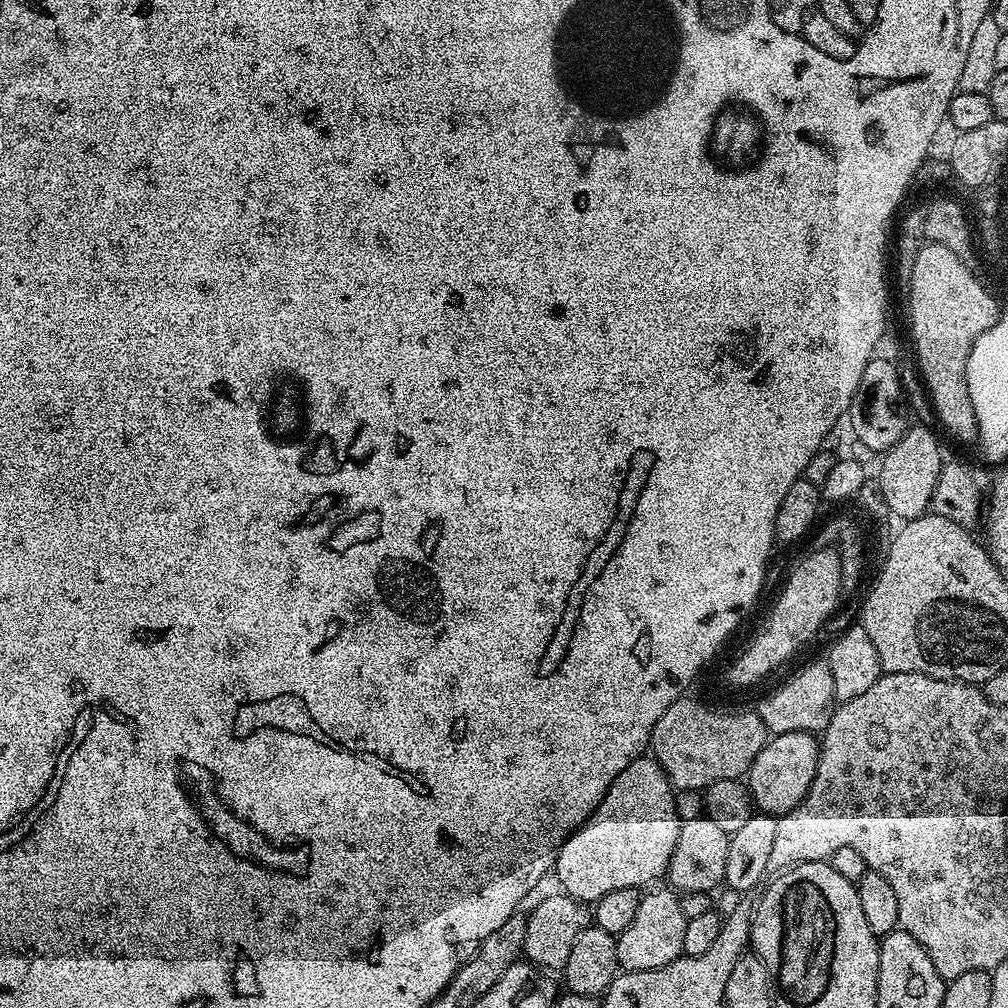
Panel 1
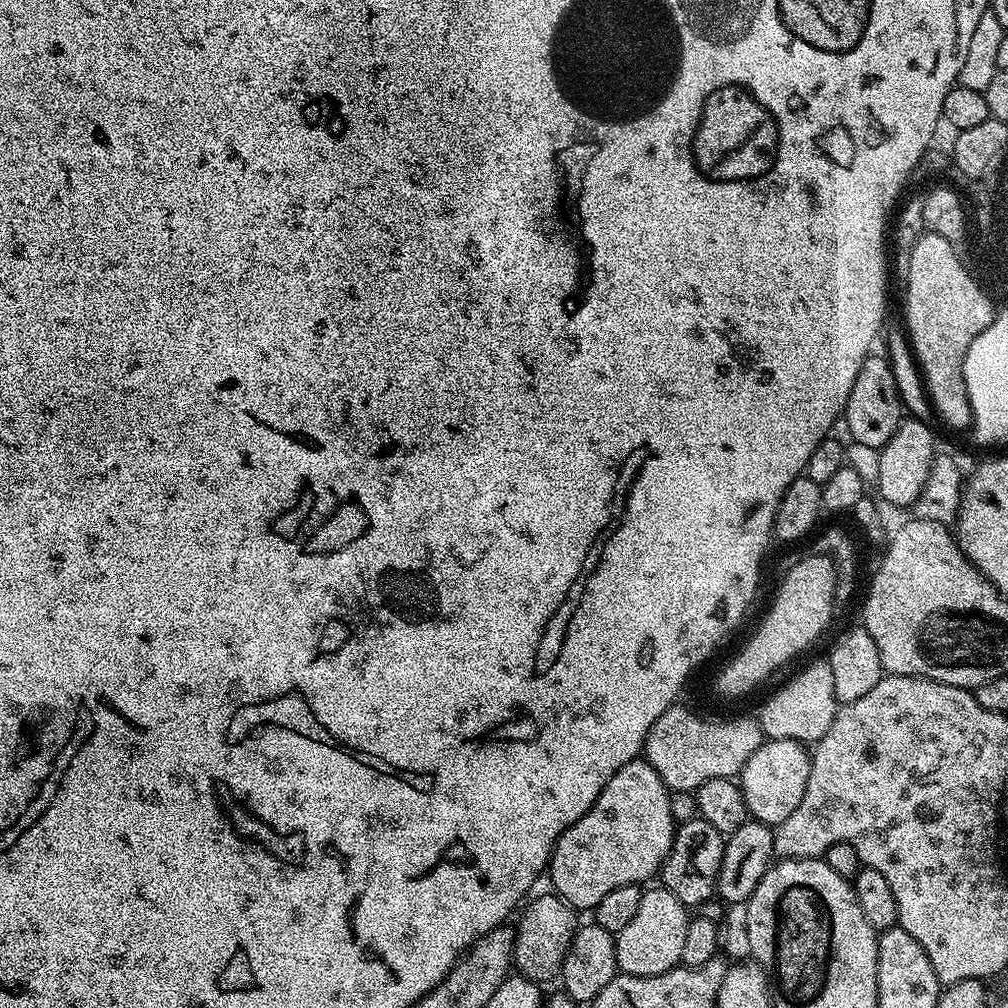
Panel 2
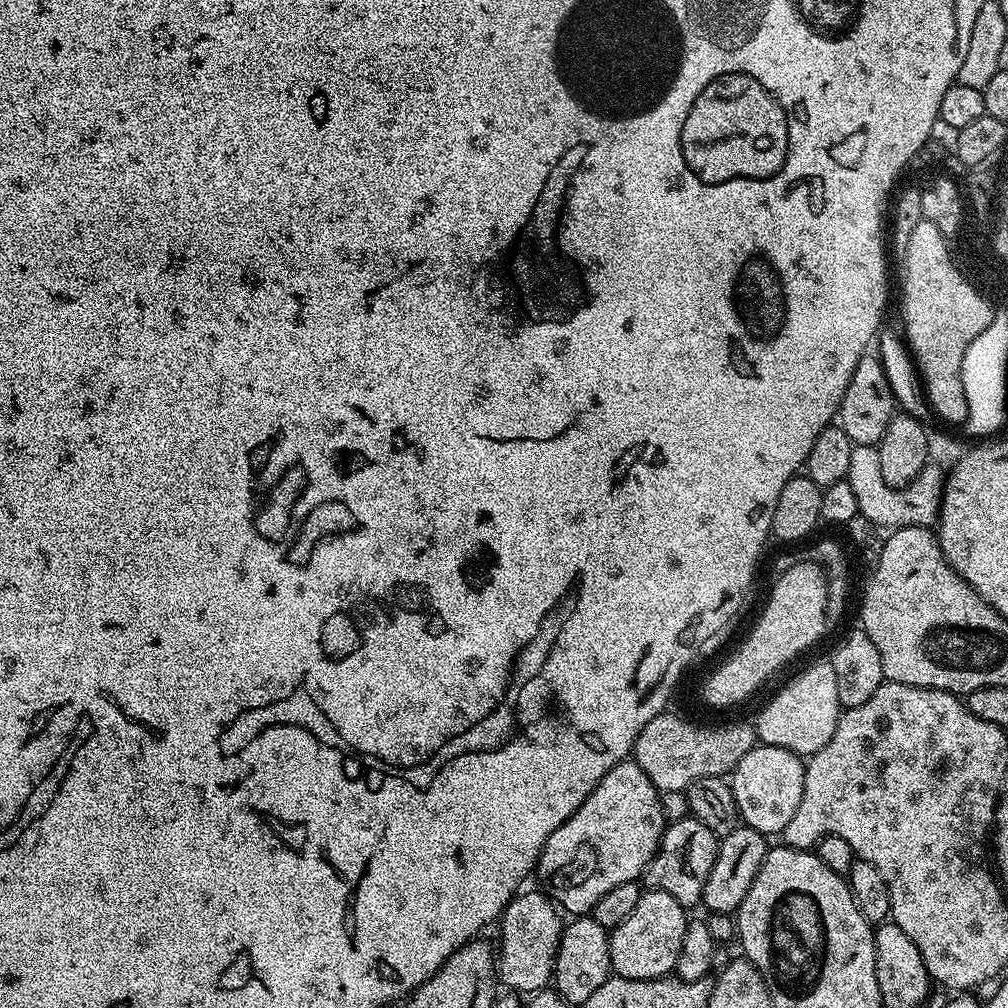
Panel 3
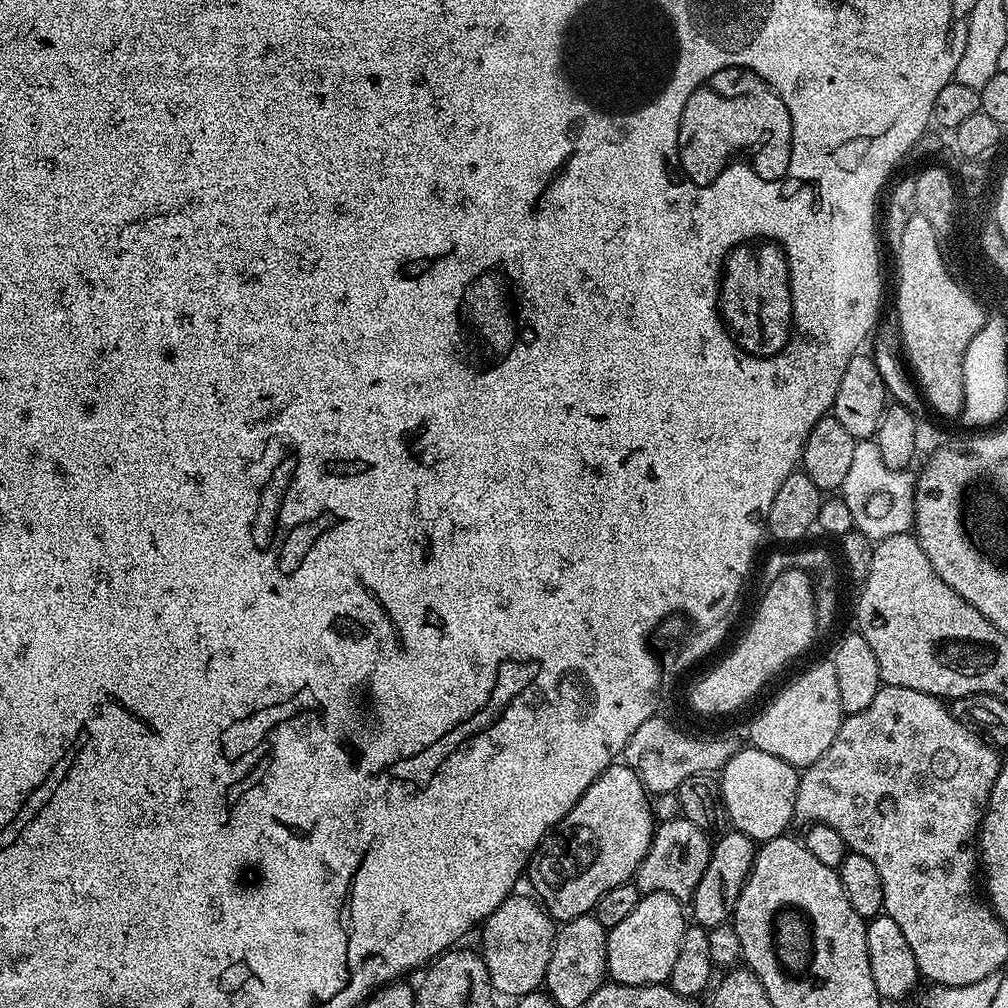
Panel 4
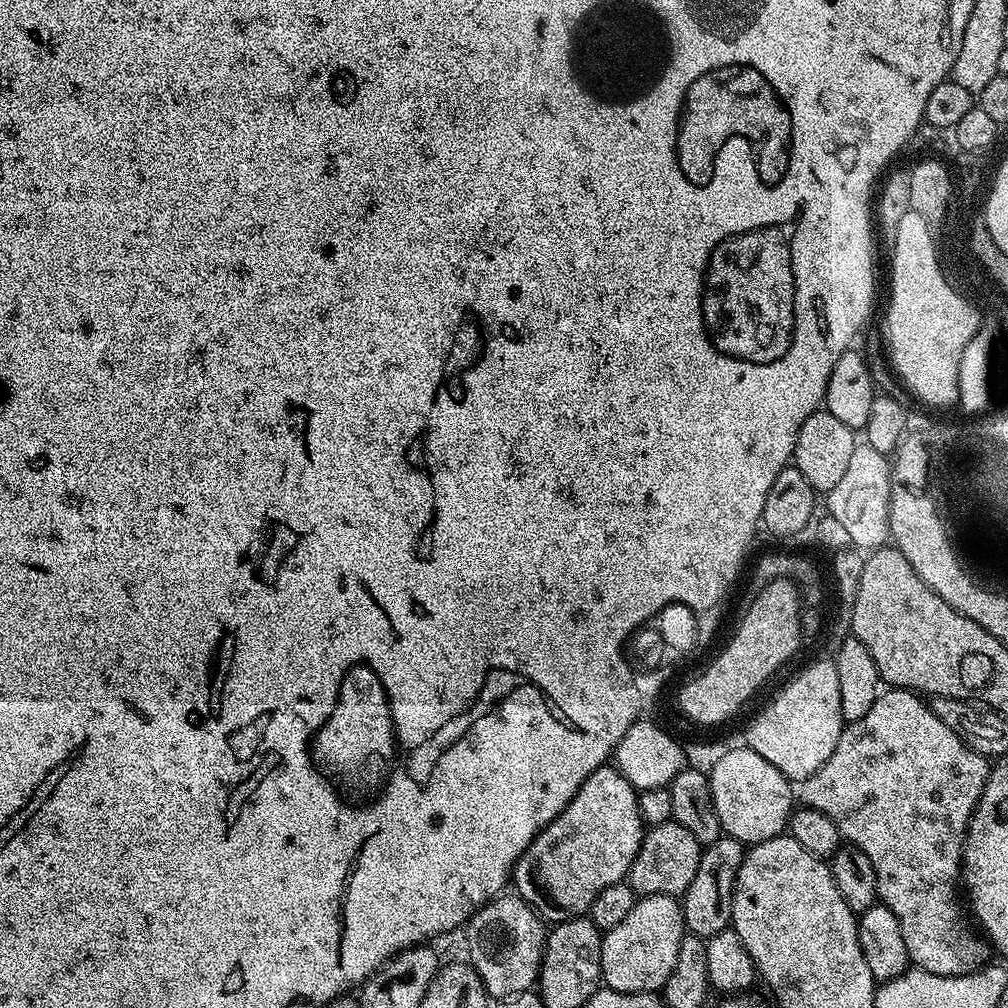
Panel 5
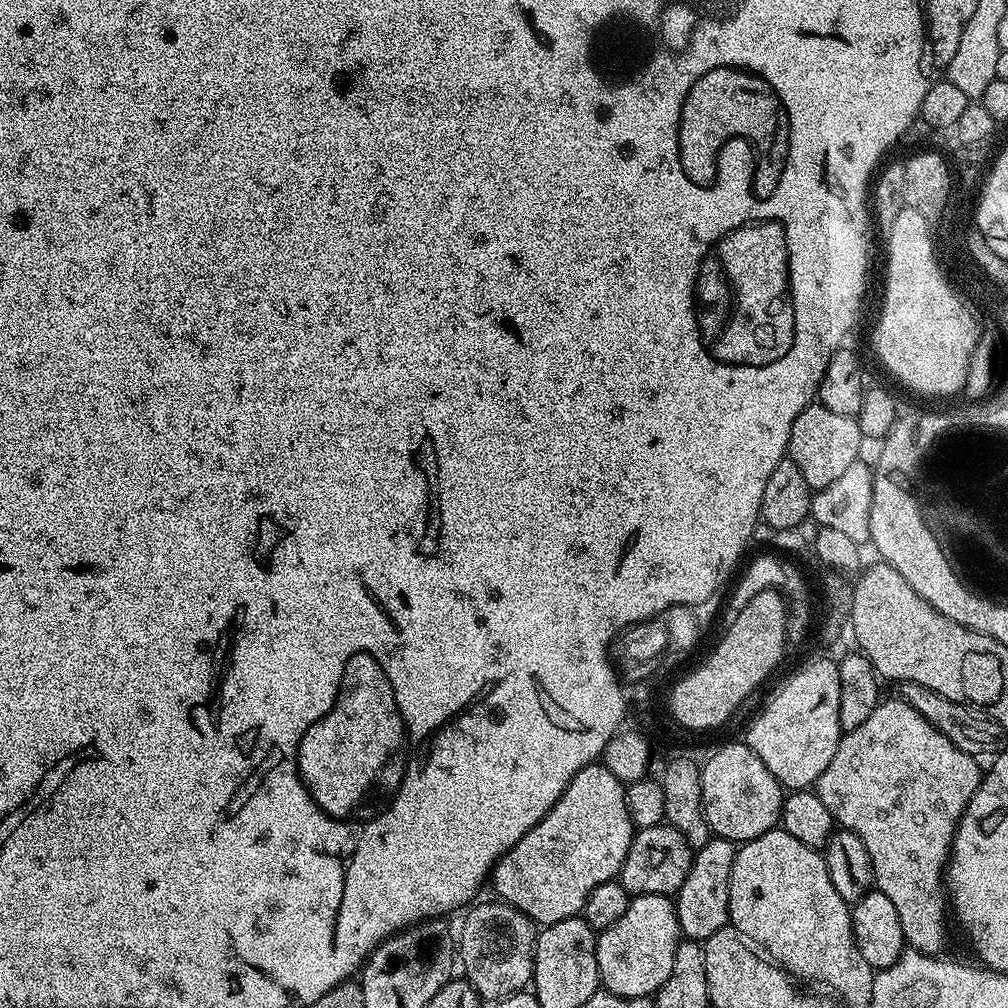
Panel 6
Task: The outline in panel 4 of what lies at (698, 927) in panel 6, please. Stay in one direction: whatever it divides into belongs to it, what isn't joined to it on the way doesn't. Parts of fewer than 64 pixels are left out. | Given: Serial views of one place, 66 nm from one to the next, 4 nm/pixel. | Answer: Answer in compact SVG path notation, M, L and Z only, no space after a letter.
M728 830L724 834L720 841L717 839L713 843L706 874L702 874L702 882L698 882L690 901L691 919L706 929L716 928L731 921L732 911L736 909L738 902L738 894L742 894L742 886L750 874L758 847L757 841L751 840L741 832Z

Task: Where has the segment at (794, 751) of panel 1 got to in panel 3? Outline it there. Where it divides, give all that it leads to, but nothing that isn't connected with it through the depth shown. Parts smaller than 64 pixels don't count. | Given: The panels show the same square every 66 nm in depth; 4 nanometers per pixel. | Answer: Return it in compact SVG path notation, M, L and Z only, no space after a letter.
M757 743L750 749L746 758L742 758L730 773L734 802L740 811L741 821L769 838L775 837L775 832L776 835L783 833L798 810L798 802L802 802L804 765L801 757L785 748Z

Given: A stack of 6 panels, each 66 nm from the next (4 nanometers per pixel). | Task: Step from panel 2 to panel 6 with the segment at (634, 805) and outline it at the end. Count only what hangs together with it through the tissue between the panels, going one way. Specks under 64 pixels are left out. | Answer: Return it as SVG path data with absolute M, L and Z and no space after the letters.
M602 762L587 764L578 770L570 786L566 786L551 810L529 832L522 834L522 838L518 838L518 842L505 856L496 861L490 884L496 887L500 895L497 897L540 926L581 915L590 890L594 890L594 886L602 886L602 882L617 879L626 858L626 850L630 850L634 829L626 810L625 787L624 781L614 778L614 774L610 774Z

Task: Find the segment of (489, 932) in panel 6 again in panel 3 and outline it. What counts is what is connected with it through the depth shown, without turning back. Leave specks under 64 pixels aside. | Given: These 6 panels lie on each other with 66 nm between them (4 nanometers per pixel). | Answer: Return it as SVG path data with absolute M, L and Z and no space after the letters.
M521 891L512 897L498 921L500 948L498 944L498 976L509 984L516 994L535 994L549 987L552 972L556 969L556 955L564 933L565 921L560 920L557 905L543 891Z

